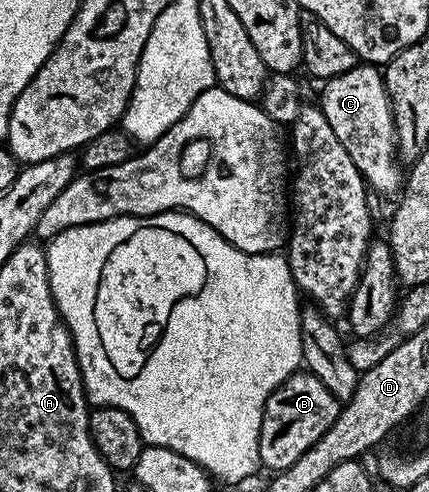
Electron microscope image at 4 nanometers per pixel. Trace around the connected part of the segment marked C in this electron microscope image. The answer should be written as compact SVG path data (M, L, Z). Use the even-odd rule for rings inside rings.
M362 62L352 70L325 81L323 88L326 89L322 92L320 107L328 118L328 126L332 126L336 138L344 142L344 150L352 154L352 162L356 162L363 180L373 191L375 188L378 192L397 193L403 187L404 172L396 155L394 115L383 73Z

